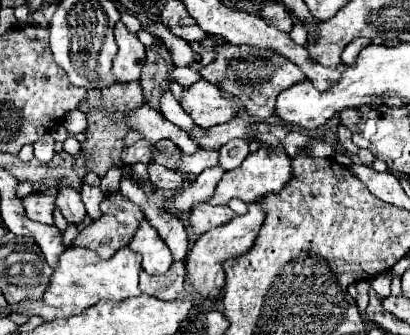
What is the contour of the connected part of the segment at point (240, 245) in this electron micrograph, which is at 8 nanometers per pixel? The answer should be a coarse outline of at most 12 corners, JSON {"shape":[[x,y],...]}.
{"shape":[[263,207],[207,231],[187,255],[187,281],[203,297],[225,285],[223,263],[253,247]]}

